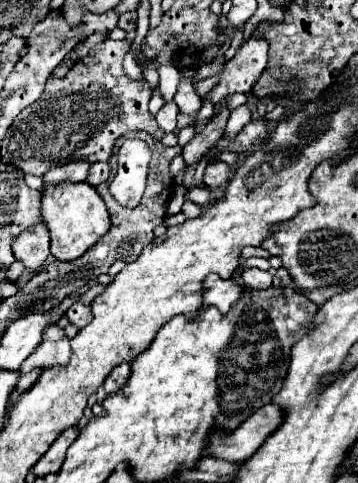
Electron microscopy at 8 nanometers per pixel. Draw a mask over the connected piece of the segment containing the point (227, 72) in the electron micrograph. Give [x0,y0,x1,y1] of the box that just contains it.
[202,34,268,104]

